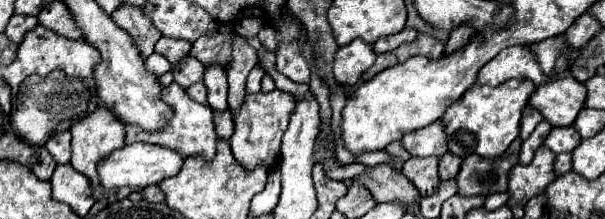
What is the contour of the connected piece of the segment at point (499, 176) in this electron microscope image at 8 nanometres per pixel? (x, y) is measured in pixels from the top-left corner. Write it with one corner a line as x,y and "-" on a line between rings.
514,140
514,144
498,158
482,158
478,154
470,154
464,158
462,168
456,176
458,194
460,196
488,196
496,192
508,190
508,172
514,164
518,164
522,140

